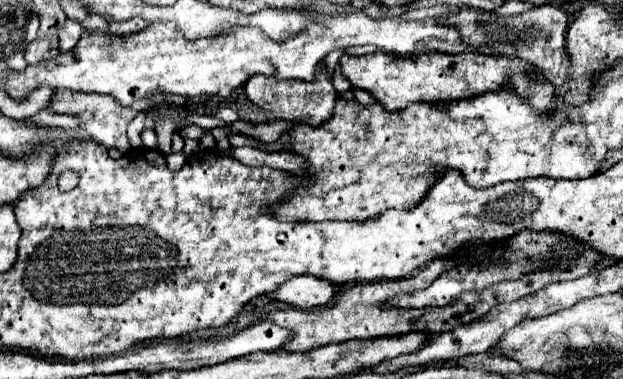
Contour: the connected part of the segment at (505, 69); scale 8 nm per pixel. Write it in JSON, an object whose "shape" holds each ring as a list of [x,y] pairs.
{"shape":[[[370,53],[362,57],[348,57],[340,59],[342,75],[356,87],[370,91],[378,103],[388,111],[400,111],[416,101],[452,101],[452,99],[468,99],[482,95],[486,91],[496,91],[504,81],[512,83],[512,89],[526,99],[536,111],[550,111],[554,107],[554,85],[538,83],[526,75],[528,65],[524,59],[516,57],[498,57],[498,55],[484,55],[484,53],[458,53],[458,55],[444,55],[444,53],[428,53],[420,57],[400,57],[392,53]]]}

